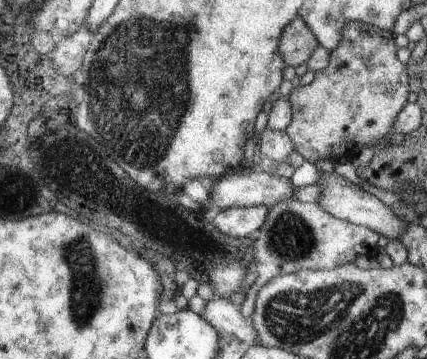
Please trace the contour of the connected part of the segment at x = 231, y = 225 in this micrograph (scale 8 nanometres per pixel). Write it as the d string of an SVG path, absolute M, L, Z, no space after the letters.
M266 206L230 207L221 210L212 220L214 226L234 238L244 238L259 230L266 222L269 208Z

